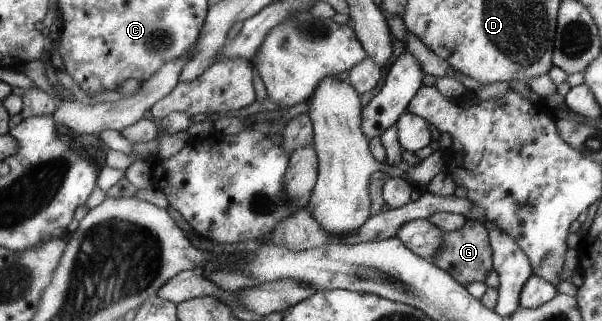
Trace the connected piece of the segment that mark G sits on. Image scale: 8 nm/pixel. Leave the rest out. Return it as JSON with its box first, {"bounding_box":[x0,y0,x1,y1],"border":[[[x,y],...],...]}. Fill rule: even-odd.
{"bounding_box":[432,217,492,285],"border":[[[468,217],[466,224],[458,230],[444,232],[442,248],[432,261],[438,268],[449,272],[463,285],[470,282],[486,282],[488,272],[492,270],[492,248],[490,248],[489,229],[483,221]]]}

